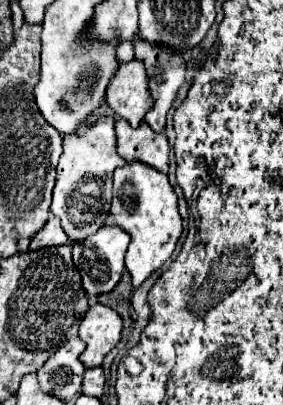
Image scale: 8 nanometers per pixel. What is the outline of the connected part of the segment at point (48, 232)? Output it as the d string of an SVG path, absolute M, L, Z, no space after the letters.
M50 217L50 221L32 237L30 249L42 249L42 247L54 247L54 245L62 245L68 241L68 235L64 233L60 219L58 217Z

